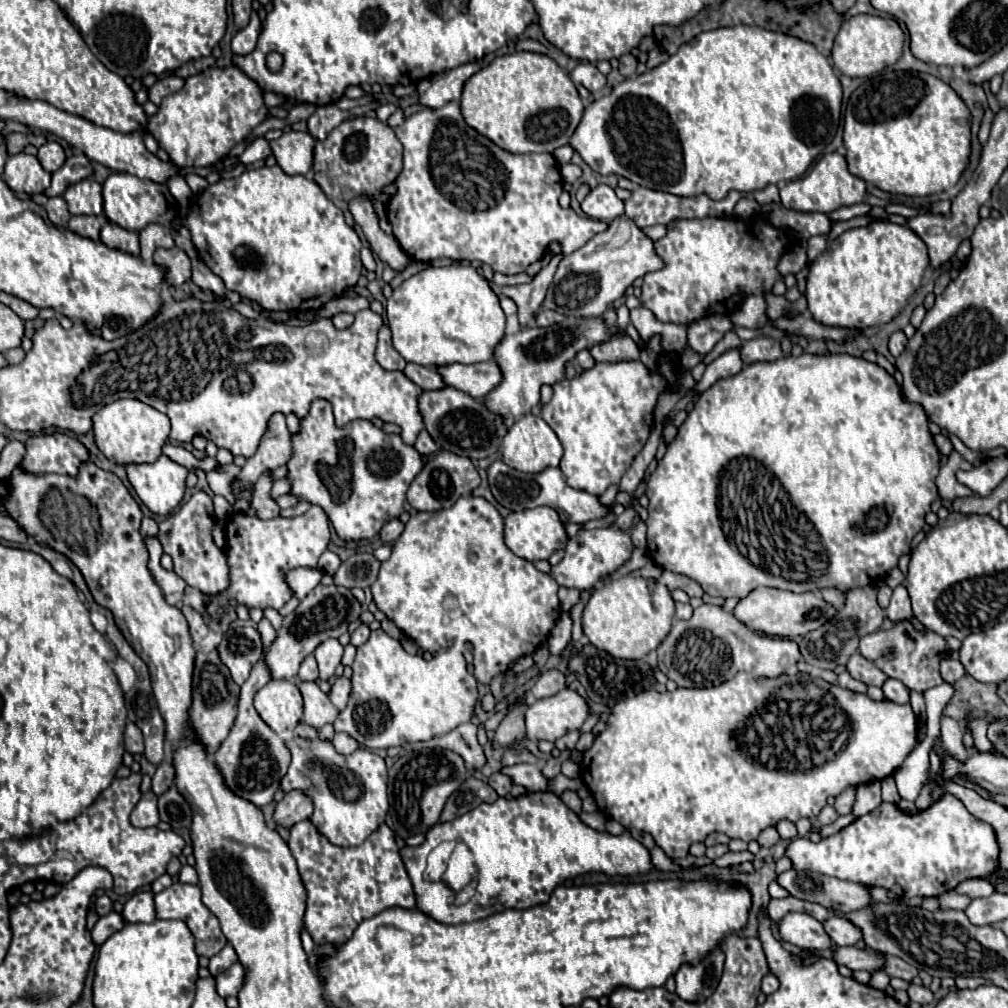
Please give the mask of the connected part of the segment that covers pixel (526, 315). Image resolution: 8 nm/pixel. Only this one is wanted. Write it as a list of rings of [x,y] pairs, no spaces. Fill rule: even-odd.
[[[554,255],[552,261],[546,267],[542,267],[542,271],[528,285],[499,286],[494,282],[488,282],[498,296],[506,295],[518,305],[520,325],[528,325],[536,321],[536,315],[542,309],[542,299],[546,297],[548,285],[552,283],[552,277],[560,259],[562,255]]]

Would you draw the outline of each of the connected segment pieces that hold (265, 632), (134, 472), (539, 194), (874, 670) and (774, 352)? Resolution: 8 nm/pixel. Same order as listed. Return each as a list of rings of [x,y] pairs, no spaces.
[[[262,619],[262,621],[258,623],[258,631],[260,631],[260,635],[262,635],[264,653],[266,653],[266,651],[270,649],[270,643],[274,643],[274,639],[276,639],[276,631],[274,631],[274,627],[272,627],[268,619]]]
[[[160,455],[154,463],[128,465],[128,479],[138,493],[140,501],[158,515],[170,513],[184,497],[188,469],[170,461],[166,455]]]
[[[450,101],[440,109],[422,109],[394,130],[403,145],[403,169],[394,181],[396,193],[390,197],[386,211],[396,241],[414,261],[478,259],[496,273],[516,275],[542,259],[552,241],[558,241],[562,253],[568,255],[608,227],[606,221],[580,217],[558,205],[562,177],[550,153],[512,155],[500,149],[464,121],[458,101]]]
[[[854,653],[848,663],[846,663],[846,669],[848,673],[858,679],[858,681],[864,681],[866,685],[878,685],[882,687],[882,683],[888,679],[872,661],[864,659],[860,653]]]
[[[758,337],[758,339],[752,339],[752,341],[746,341],[742,351],[742,361],[744,365],[750,365],[750,363],[758,363],[758,361],[776,361],[782,357],[782,351],[780,351],[780,343],[772,337]]]

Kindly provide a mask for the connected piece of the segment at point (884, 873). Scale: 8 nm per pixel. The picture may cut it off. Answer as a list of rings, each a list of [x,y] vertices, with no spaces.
[[[944,795],[918,815],[906,815],[896,805],[882,803],[872,813],[858,817],[846,829],[820,843],[804,837],[794,839],[786,855],[798,871],[816,871],[868,887],[884,887],[896,899],[914,895],[938,897],[952,891],[964,879],[988,877],[998,869],[994,829],[970,815],[954,795]]]

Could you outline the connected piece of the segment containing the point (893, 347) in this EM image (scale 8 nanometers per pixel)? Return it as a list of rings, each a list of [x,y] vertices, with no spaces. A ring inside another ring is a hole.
[[[896,331],[896,333],[892,333],[892,337],[890,337],[890,343],[888,343],[888,349],[890,349],[890,353],[894,355],[894,357],[898,357],[902,351],[904,351],[904,347],[906,347],[906,335],[902,333],[902,331]]]

